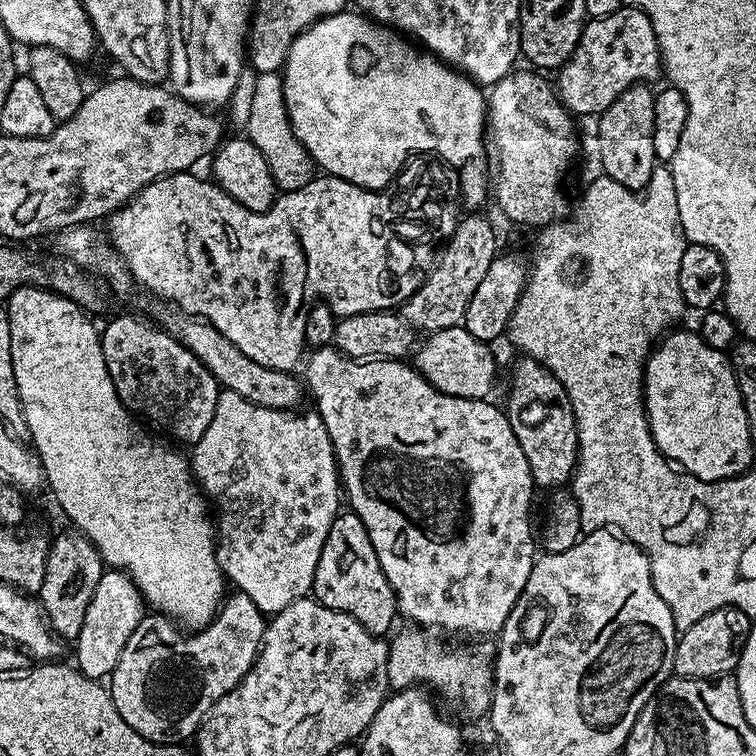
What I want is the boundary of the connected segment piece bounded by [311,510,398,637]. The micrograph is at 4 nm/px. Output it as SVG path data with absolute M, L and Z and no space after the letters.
M344 510L334 518L314 570L311 595L330 610L350 614L367 632L378 637L393 631L392 623L398 620L396 595L386 574L382 574L378 554L374 554L366 526L356 512Z

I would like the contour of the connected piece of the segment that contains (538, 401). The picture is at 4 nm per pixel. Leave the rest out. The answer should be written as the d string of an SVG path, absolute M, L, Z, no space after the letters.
M527 354L517 355L512 364L512 393L508 396L508 421L530 462L532 483L537 489L563 489L576 471L578 434L572 403L558 378L543 362Z

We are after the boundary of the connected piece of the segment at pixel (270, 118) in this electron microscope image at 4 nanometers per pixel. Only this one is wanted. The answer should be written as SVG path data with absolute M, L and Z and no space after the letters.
M261 72L254 79L246 118L246 139L262 150L262 158L266 158L270 174L274 174L277 189L281 193L296 192L299 188L305 188L314 178L314 165L311 154L302 146L289 121L284 102L283 75Z

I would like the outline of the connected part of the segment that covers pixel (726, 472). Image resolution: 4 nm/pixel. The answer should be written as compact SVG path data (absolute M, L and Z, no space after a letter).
M680 330L669 331L653 347L652 351L648 354L648 359L644 361L644 412L648 415L648 428L652 431L656 449L662 453L665 460L679 466L688 475L698 477L699 480L729 480L731 476L740 476L753 467L752 452L754 452L754 446L750 442L746 410L744 409L744 404L740 401L740 391L738 390L736 375L732 369L732 361L725 353L714 350L714 346L707 344L695 331L676 331Z

